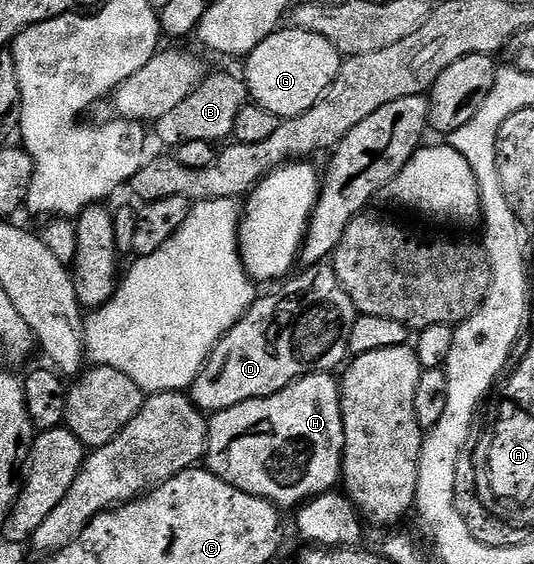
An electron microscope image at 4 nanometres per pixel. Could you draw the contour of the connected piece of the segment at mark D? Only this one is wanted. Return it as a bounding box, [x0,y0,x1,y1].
[189,263,357,415]

